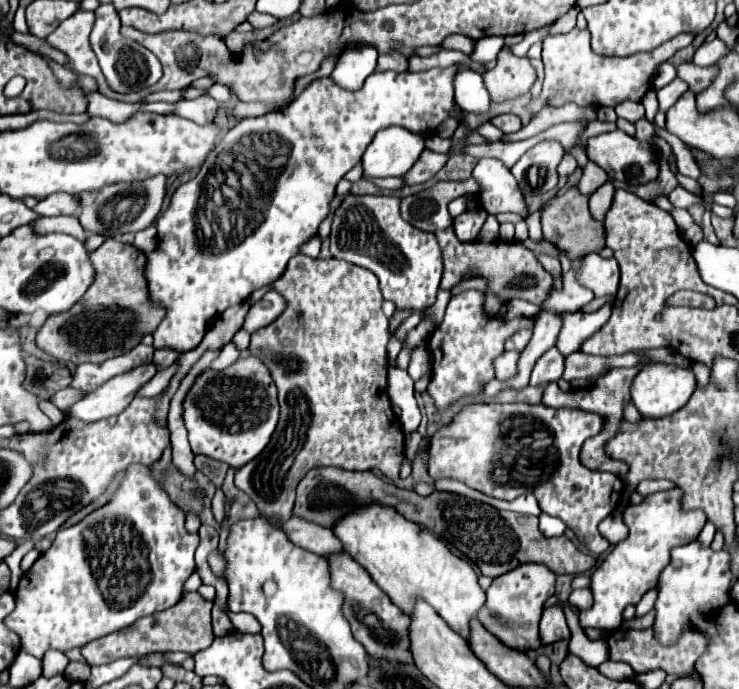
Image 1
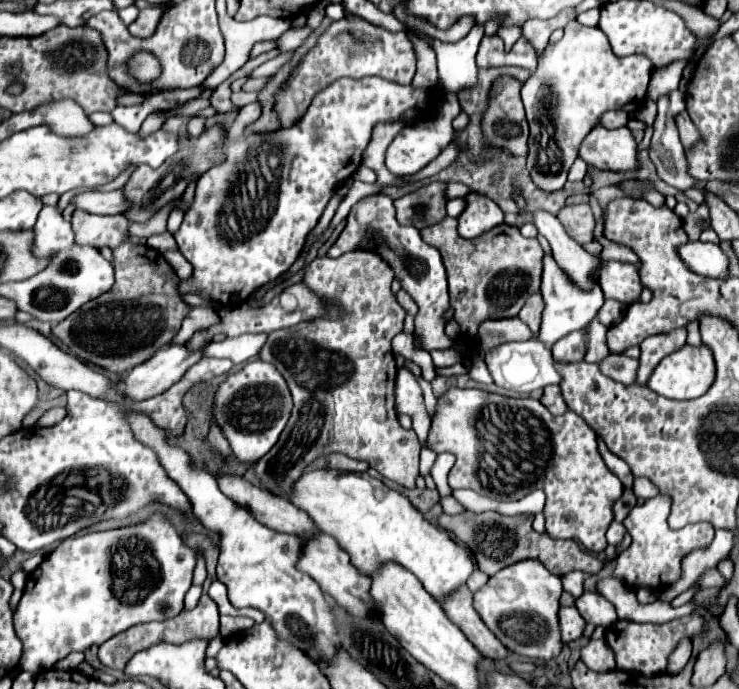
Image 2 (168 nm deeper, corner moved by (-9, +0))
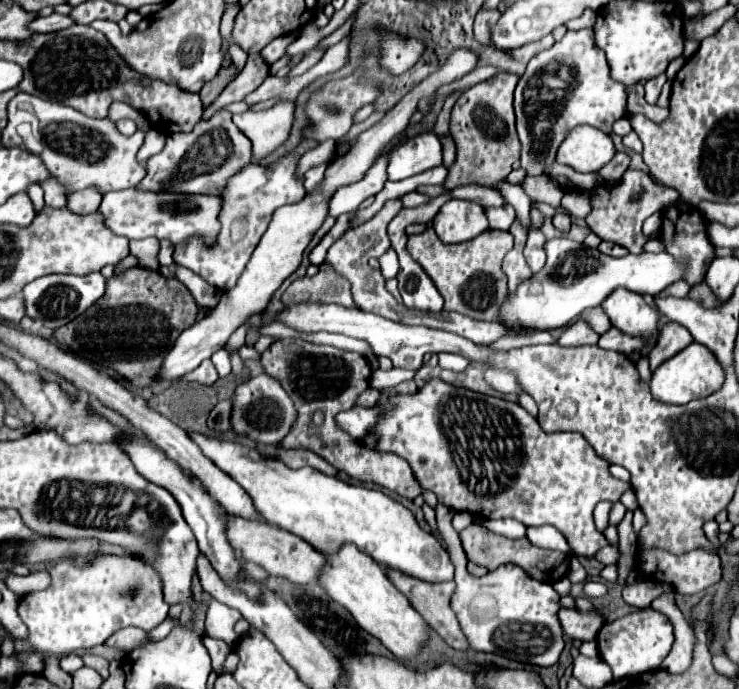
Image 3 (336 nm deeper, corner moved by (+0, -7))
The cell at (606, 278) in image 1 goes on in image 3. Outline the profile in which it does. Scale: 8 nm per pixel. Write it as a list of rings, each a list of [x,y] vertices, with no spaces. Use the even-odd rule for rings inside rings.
[[[616,289],[602,303],[602,309],[616,329],[644,339],[642,353],[648,353],[648,349],[656,345],[656,337],[660,333],[660,313],[654,311],[642,295],[626,289]]]

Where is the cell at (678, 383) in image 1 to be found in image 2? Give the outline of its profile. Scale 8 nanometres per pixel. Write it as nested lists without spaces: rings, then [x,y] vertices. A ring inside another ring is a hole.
[[[683,346],[675,354],[669,354],[667,358],[661,360],[661,364],[653,370],[647,386],[653,392],[671,400],[695,400],[709,390],[713,380],[715,380],[715,362],[713,362],[711,350],[707,346],[701,346],[701,348]]]

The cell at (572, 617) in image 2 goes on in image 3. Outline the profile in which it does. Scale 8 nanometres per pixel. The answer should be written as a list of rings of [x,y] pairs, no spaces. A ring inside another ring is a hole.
[[[562,607],[558,617],[560,617],[564,633],[568,633],[572,639],[580,639],[580,641],[592,641],[604,625],[604,619],[598,613],[582,613],[578,609]]]

